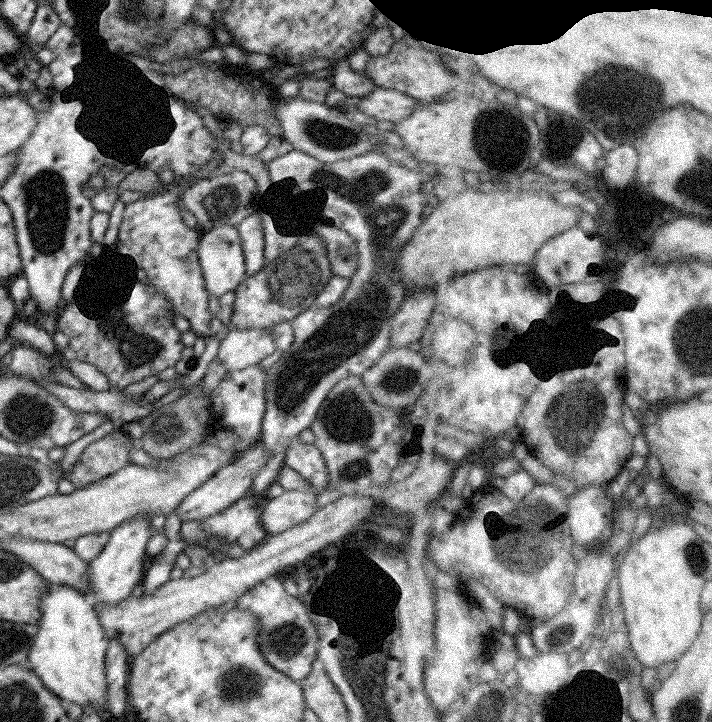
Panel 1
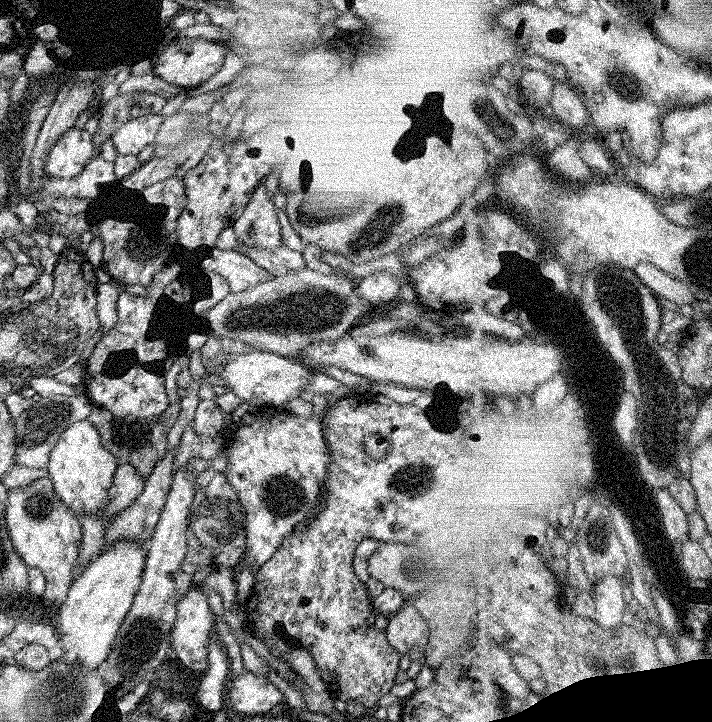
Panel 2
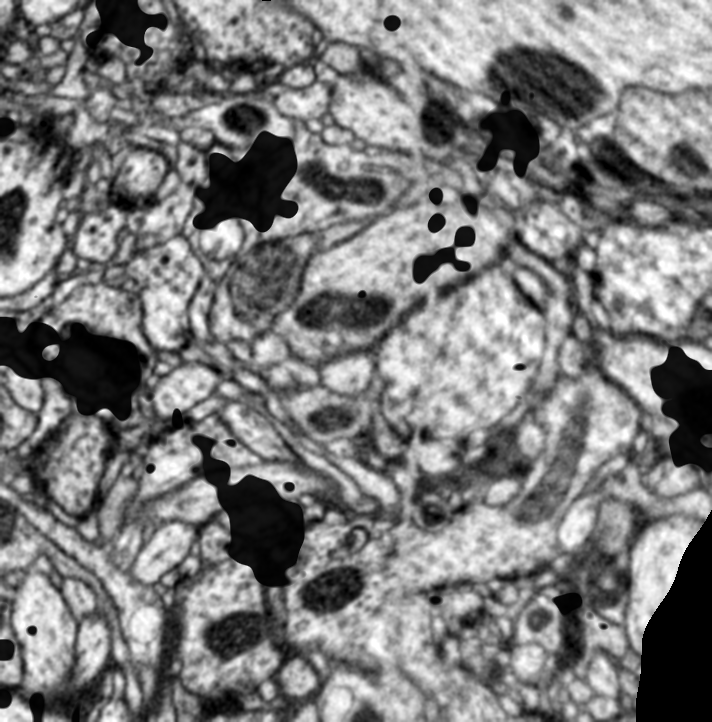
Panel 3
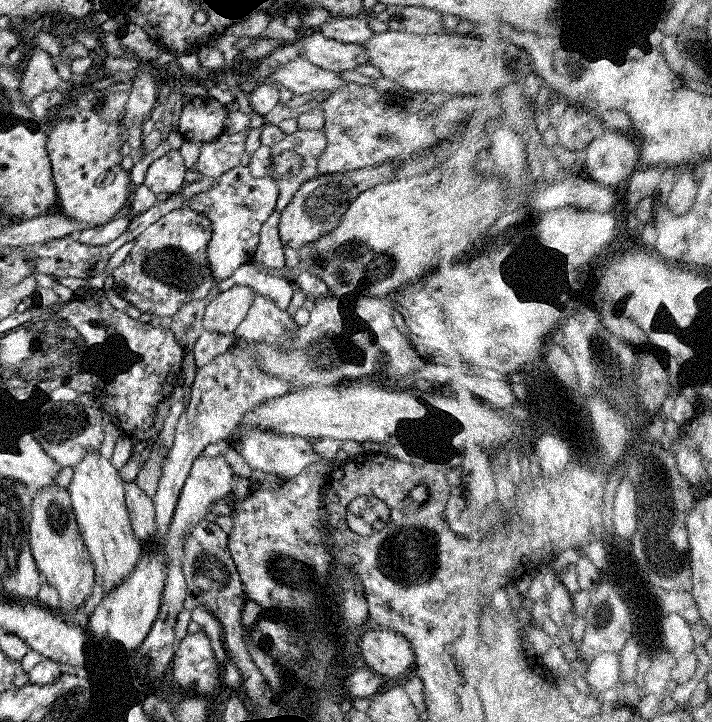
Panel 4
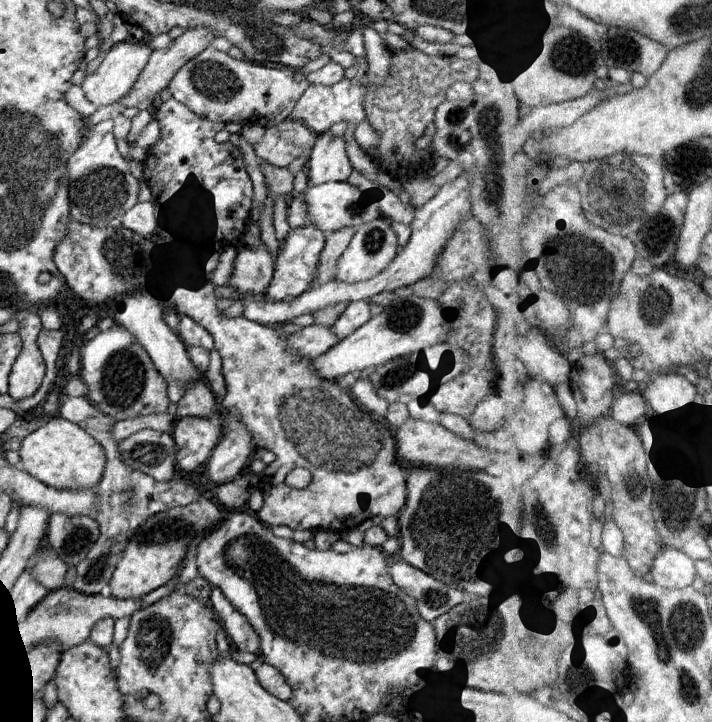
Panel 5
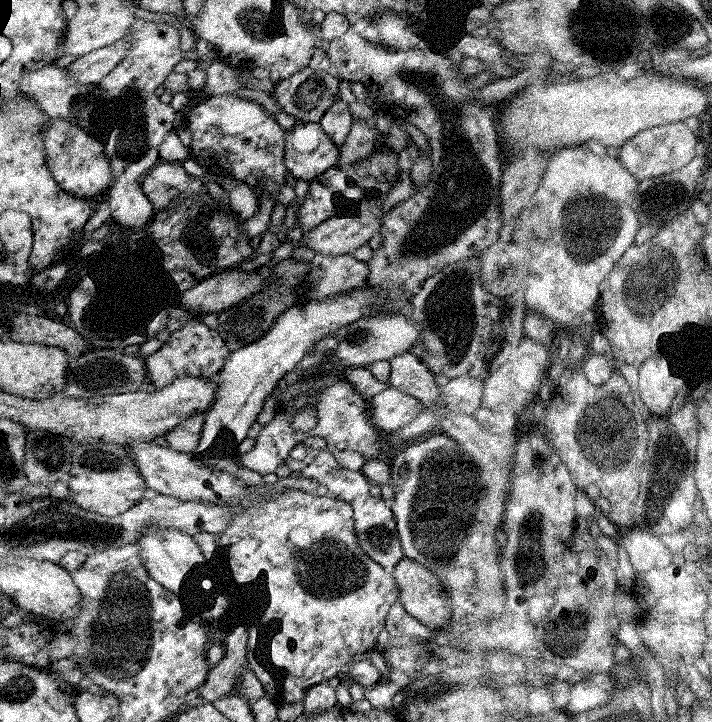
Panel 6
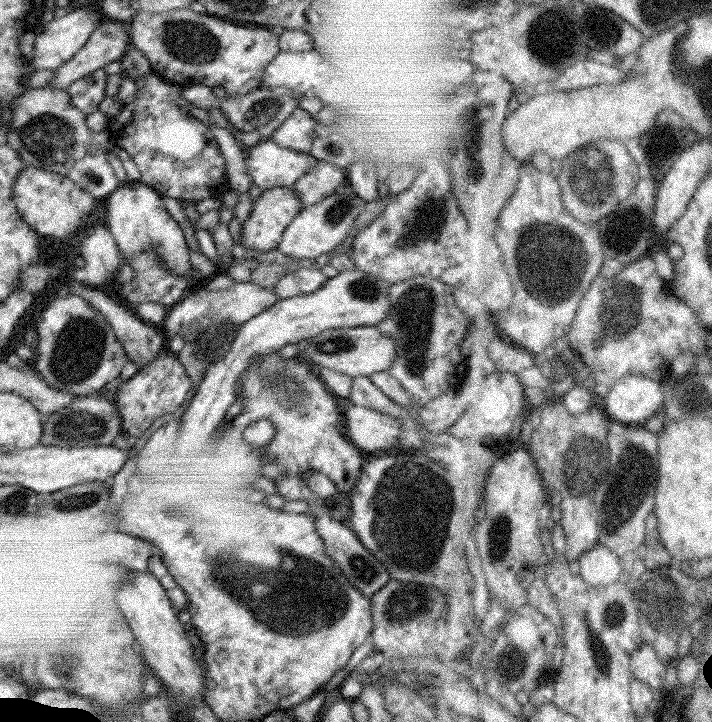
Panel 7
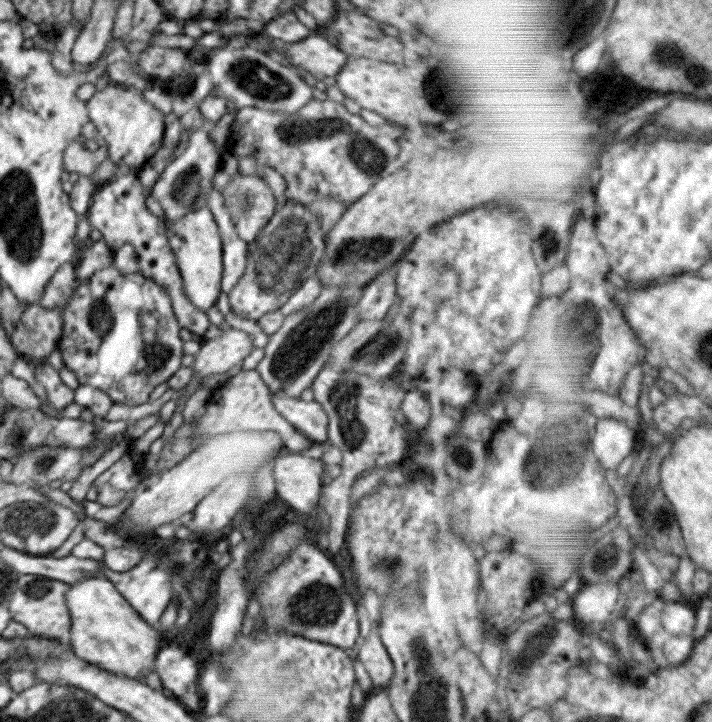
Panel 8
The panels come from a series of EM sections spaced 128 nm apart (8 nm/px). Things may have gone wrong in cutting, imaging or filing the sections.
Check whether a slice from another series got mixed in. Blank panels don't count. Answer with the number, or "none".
none

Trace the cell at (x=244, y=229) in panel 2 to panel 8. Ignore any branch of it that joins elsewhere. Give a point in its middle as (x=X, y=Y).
(x=236, y=253)

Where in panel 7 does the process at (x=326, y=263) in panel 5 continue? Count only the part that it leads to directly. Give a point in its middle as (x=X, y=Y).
(x=327, y=177)

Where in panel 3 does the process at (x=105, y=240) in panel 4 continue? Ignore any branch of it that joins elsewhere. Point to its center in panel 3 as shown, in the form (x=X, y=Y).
(x=45, y=288)

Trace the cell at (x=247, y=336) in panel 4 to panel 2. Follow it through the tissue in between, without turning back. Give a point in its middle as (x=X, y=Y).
(x=241, y=274)

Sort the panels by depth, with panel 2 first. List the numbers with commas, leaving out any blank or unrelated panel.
2, 4, 3, 8, 1, 6, 7, 5

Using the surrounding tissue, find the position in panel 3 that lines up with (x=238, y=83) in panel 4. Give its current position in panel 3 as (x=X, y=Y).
(x=189, y=140)

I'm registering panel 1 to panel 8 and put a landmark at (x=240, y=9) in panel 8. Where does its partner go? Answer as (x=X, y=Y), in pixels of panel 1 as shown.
(x=303, y=59)

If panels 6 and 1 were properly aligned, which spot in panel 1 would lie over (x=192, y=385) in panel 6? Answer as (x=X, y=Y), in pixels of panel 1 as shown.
(x=110, y=485)

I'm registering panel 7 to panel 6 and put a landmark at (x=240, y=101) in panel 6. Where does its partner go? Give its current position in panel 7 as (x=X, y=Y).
(x=184, y=126)

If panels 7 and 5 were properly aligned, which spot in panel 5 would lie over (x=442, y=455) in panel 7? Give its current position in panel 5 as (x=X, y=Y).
(x=481, y=475)

